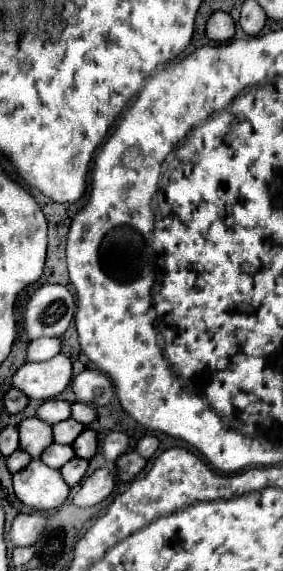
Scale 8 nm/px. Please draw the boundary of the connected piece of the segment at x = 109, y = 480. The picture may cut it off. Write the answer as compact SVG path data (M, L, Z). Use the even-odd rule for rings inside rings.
M107 468L95 470L91 476L87 476L81 482L79 492L73 496L73 504L75 506L95 506L111 494L113 486L115 486L115 478Z

